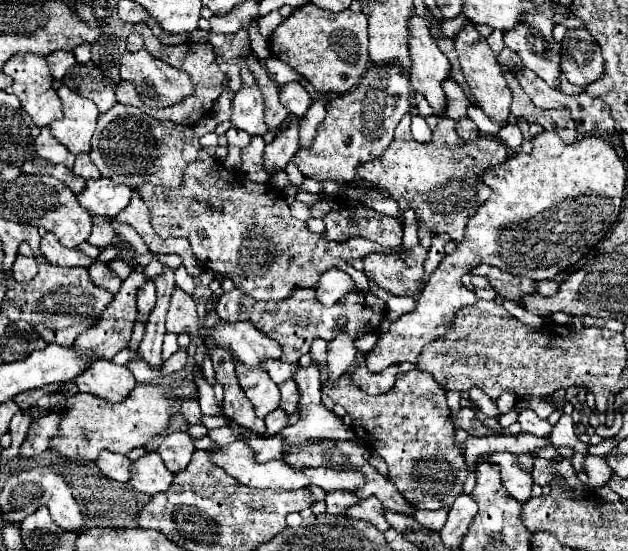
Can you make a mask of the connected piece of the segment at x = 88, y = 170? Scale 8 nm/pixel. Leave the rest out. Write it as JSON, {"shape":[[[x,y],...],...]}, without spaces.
{"shape":[[[79,154],[79,156],[77,156],[73,174],[81,176],[81,178],[85,178],[85,180],[87,180],[87,178],[99,178],[99,176],[101,176],[99,170],[97,170],[97,166],[91,162],[89,154]]]}

